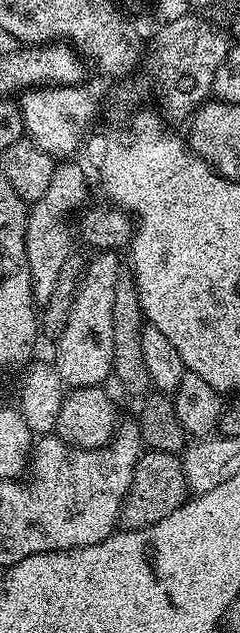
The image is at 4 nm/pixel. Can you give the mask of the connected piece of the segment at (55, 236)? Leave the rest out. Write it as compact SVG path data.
M62 163L57 166L52 175L52 180L48 185L44 195L34 201L28 209L26 218L25 231L25 254L28 256L28 267L30 282L33 287L33 295L35 300L44 305L48 299L52 297L55 291L56 282L60 277L60 271L63 270L64 263L70 260L72 253L70 253L70 233L72 237L72 227L68 225L66 217L79 210L86 202L88 195L88 185L82 173L82 169L78 165L66 165L70 163Z

